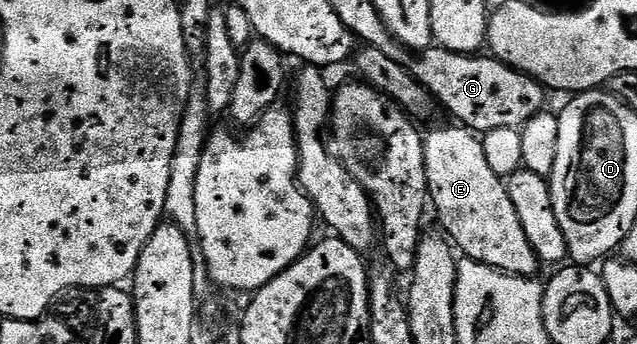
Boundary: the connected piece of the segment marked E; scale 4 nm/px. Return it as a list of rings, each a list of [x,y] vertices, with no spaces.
[[[450,125],[426,131],[423,140],[429,198],[433,210],[439,213],[442,229],[473,261],[519,278],[535,278],[541,263],[525,236],[525,228],[521,228],[521,220],[517,220],[517,208],[509,200],[504,179],[489,168],[482,141],[466,126]]]

